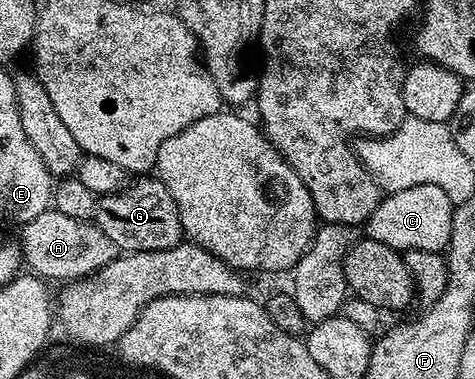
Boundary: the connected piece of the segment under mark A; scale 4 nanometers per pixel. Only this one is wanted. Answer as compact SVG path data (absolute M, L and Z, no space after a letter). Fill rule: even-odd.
M55 210L38 214L38 218L23 225L19 232L18 243L23 263L27 267L29 264L32 267L29 269L35 275L48 282L82 280L85 276L91 276L102 266L106 266L118 255L114 242L110 242L108 235L95 222L66 218L66 214Z

